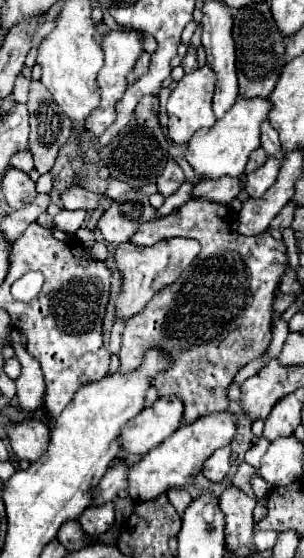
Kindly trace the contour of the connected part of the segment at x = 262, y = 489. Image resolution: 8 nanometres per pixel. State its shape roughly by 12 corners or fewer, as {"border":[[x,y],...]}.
{"border":[[258,476],[251,478],[253,492],[258,500],[266,499],[272,485]]}

